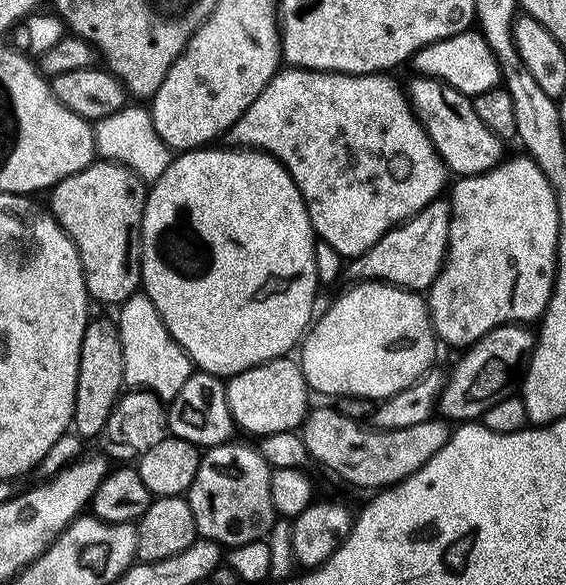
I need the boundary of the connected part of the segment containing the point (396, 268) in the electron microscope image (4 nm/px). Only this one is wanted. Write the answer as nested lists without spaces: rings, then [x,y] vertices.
[[[439,199],[428,203],[416,215],[412,215],[406,221],[389,229],[377,238],[375,245],[370,245],[354,262],[347,264],[344,269],[345,276],[359,281],[384,281],[388,285],[397,285],[399,289],[409,289],[411,291],[429,290],[430,284],[438,278],[438,273],[442,269],[442,264],[446,262],[446,248],[450,245],[450,203],[449,200]]]

